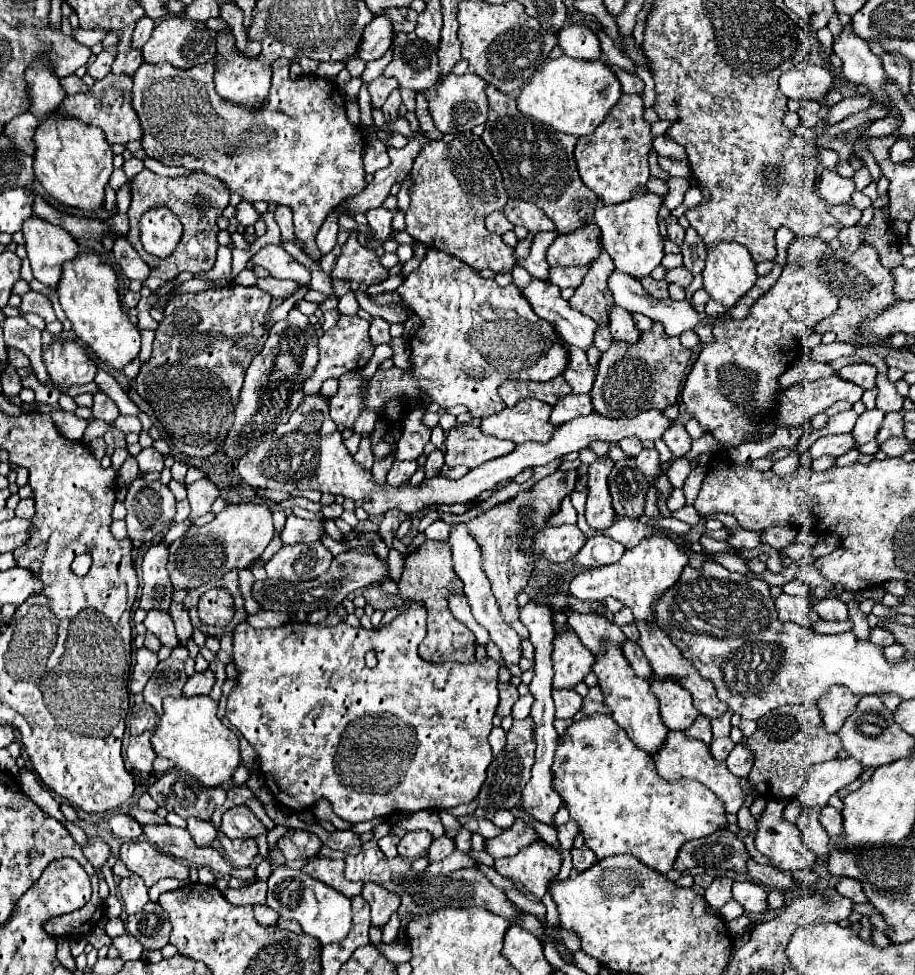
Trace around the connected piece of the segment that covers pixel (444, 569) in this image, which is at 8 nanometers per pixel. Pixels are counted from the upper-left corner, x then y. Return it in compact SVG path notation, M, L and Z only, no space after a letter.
M425 541L419 549L405 557L403 577L397 583L399 597L405 603L423 603L427 609L427 637L419 645L421 659L429 663L469 663L475 661L475 635L453 617L449 611L449 597L453 593L463 593L463 583L453 573L451 547L447 543Z

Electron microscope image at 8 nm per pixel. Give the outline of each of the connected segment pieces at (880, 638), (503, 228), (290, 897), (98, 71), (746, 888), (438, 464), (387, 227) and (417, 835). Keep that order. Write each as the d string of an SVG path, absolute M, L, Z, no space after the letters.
M875 627L875 629L871 631L871 641L873 641L875 645L887 647L887 645L893 645L893 643L895 643L895 637L893 637L891 633L887 633L885 629L881 629L881 627Z
M501 211L491 213L485 223L487 223L487 229L493 231L493 233L497 233L497 235L503 235L503 233L507 233L507 231L511 231L515 227L515 225L511 225L511 221Z
M285 865L277 867L269 875L267 883L269 883L267 905L275 909L279 915L299 921L299 925L303 927L303 933L317 937L321 945L335 943L347 937L351 929L351 899L349 897L345 897L337 889L331 889L329 885L323 885L321 881L315 881L313 877L307 877L307 873L289 869Z
M101 51L95 61L87 67L87 75L91 75L95 81L103 79L109 71L111 71L111 63L113 63L113 55L107 51Z
M753 881L733 883L733 899L743 905L745 913L763 913L767 911L767 891Z
M435 449L425 463L425 475L439 475L443 467L443 453L439 449Z
M379 207L379 209L369 209L369 213L365 213L369 225L373 227L373 231L377 233L377 239L379 241L385 241L391 233L391 219L393 215L397 213L397 209L385 209L385 207Z
M413 831L413 833L407 833L399 845L397 845L397 851L401 857L421 857L427 853L429 845L431 845L431 833L429 831Z

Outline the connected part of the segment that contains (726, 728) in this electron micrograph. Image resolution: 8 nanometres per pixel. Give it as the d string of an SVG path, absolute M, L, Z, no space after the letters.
M731 711L723 713L723 717L713 719L713 737L727 737L731 731Z

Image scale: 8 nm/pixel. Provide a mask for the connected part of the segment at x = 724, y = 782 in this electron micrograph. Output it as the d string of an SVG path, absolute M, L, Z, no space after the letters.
M669 731L665 737L663 747L659 749L659 753L653 753L653 761L655 761L655 769L661 777L665 779L695 779L699 783L703 783L705 787L709 787L723 803L725 803L725 811L727 813L737 813L743 805L745 795L751 795L753 799L757 799L757 793L751 789L751 783L747 779L741 779L737 775L733 775L725 763L715 761L709 753L709 747L699 741L699 739L691 739L687 737L683 731Z

